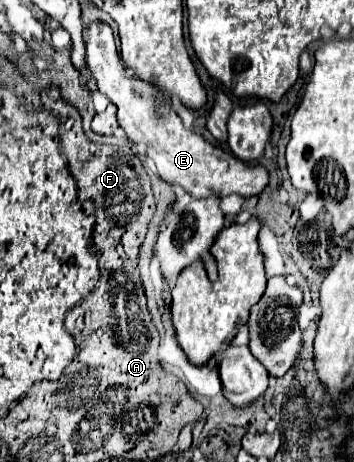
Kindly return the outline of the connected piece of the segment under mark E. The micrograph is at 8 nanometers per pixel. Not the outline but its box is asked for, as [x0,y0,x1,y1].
[87,23,269,199]

